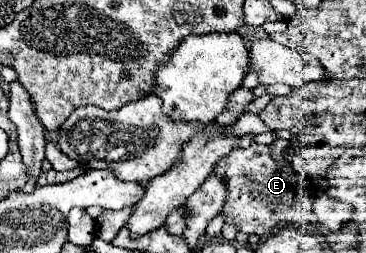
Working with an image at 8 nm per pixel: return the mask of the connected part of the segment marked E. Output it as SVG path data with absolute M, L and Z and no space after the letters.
M263 146L263 150L237 150L237 166L215 166L215 174L227 182L227 200L223 206L225 220L235 222L239 230L269 236L277 232L277 228L289 224L311 222L317 226L311 212L315 192L309 180L301 180L301 174L295 172L287 158L275 162L269 146Z

